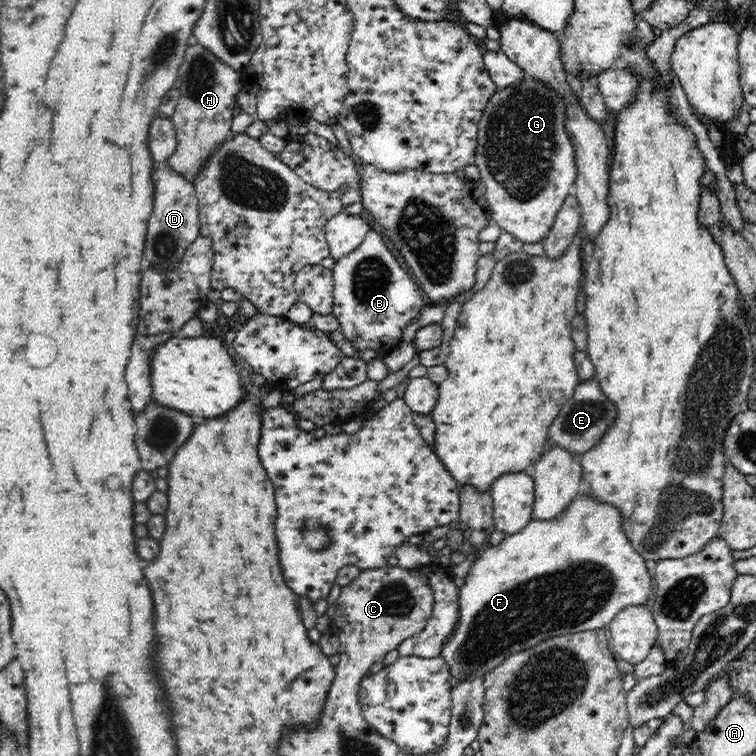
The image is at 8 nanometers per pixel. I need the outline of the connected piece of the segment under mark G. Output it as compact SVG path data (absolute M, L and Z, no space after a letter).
M525 78L513 87L498 88L488 98L478 122L473 163L479 170L484 196L489 202L491 222L525 243L545 238L566 196L572 193L577 177L575 148L565 129L567 104L557 93L554 87L550 87L550 82Z

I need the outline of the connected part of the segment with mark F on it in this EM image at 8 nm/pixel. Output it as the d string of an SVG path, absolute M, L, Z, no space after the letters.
M586 495L574 498L559 519L532 519L520 532L506 535L498 546L484 549L478 555L459 588L458 624L444 640L439 655L450 667L452 689L470 677L484 678L511 654L543 640L602 628L625 608L645 605L653 594L644 558L634 551L622 531L620 511Z

